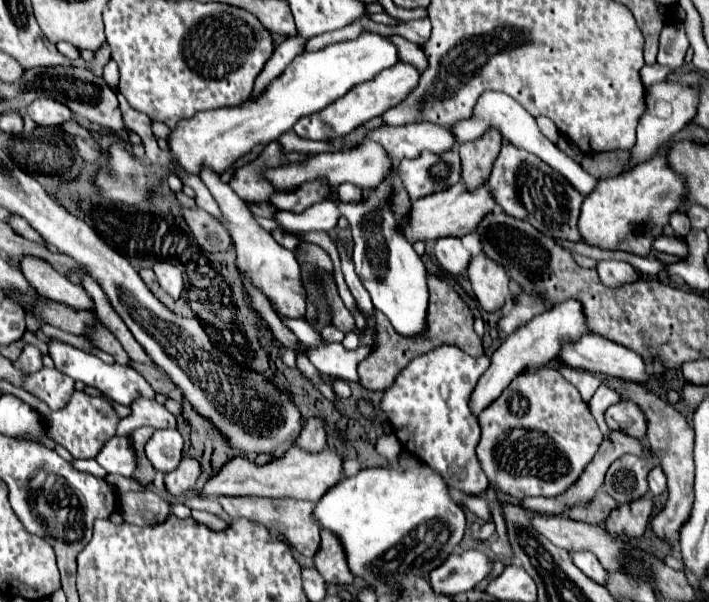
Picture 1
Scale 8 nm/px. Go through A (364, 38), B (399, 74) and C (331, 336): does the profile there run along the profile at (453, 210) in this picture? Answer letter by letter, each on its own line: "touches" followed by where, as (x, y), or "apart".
A: apart
B: apart
C: apart

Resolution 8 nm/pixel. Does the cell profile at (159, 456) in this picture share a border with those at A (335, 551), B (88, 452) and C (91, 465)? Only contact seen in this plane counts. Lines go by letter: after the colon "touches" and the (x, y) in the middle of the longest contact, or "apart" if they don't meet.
A: apart
B: apart
C: apart

